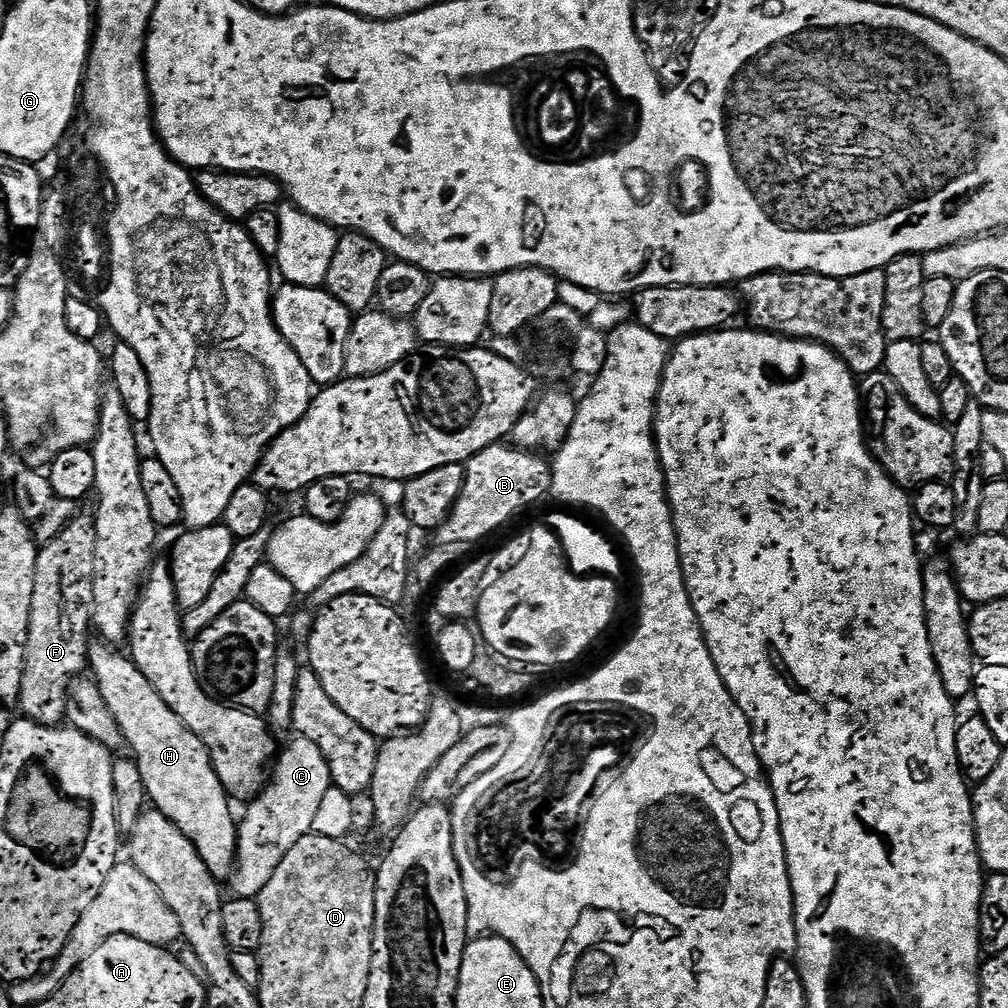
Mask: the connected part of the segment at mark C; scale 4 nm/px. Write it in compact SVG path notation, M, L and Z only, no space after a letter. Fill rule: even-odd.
M296 736L283 752L284 749L275 761L270 783L245 807L248 809L244 812L244 820L242 816L238 824L236 867L232 870L230 885L231 895L242 900L259 897L262 886L270 882L282 858L286 858L300 839L310 835L322 798L326 790L334 786L330 766L314 742L305 736Z

